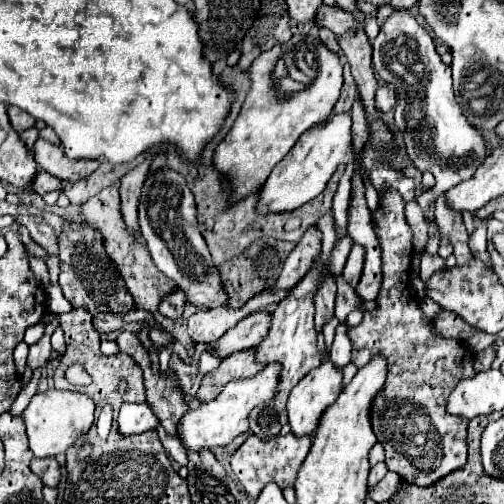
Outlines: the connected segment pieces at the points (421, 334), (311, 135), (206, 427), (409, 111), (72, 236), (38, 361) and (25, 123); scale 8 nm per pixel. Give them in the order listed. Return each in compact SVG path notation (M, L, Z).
M387 189L379 193L379 207L373 213L373 221L383 251L383 283L375 299L377 309L365 311L363 321L349 329L353 343L351 361L357 367L365 367L377 355L387 359L387 381L371 403L371 427L385 449L387 469L397 473L405 483L429 487L467 461L465 439L469 421L447 415L445 403L451 387L461 377L475 375L475 371L473 353L457 339L439 339L407 287L413 243L403 207L405 201L397 191Z
M335 113L327 125L315 127L307 131L299 143L291 149L291 153L275 165L269 179L263 183L255 213L257 215L273 215L273 213L291 213L301 205L315 199L335 173L337 165L353 161L351 153L351 115L349 113Z
M265 367L251 379L229 383L213 401L199 405L195 411L187 411L177 425L177 437L183 447L187 451L227 447L237 435L249 431L249 411L275 395L275 383L279 383L279 367Z
M395 11L381 27L373 41L373 69L385 83L395 87L399 99L395 107L395 125L403 135L405 151L415 169L433 173L433 195L439 197L461 181L471 179L487 157L485 139L461 113L451 87L449 65L441 63L431 35L409 11Z
M67 221L59 233L57 243L59 243L59 261L61 261L59 285L63 289L65 299L73 307L85 309L91 315L97 315L97 313L121 315L121 313L129 313L135 309L135 301L131 293L127 291L121 273L117 271L115 263L107 259L109 255L103 247L103 237L99 231L83 223Z
M53 323L45 327L45 335L43 335L43 339L41 339L39 343L35 343L35 345L29 347L27 365L29 365L31 369L39 369L39 367L43 369L43 367L47 365L47 361L51 359L51 343L49 343L51 333L53 333Z
M9 107L7 115L9 115L9 121L11 121L15 131L25 131L25 129L35 125L35 119L31 115L27 115L25 111L19 111L17 107Z

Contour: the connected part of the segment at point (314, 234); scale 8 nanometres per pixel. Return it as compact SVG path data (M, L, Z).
M309 227L305 231L303 239L289 253L289 257L283 265L281 277L277 279L273 289L291 289L291 287L295 287L305 277L305 273L311 269L311 263L315 263L315 259L319 257L321 241L323 241L321 231L317 227Z

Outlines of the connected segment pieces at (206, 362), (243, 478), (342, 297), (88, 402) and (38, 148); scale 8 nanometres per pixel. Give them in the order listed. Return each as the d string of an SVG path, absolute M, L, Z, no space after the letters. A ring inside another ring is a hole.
M205 354L199 358L198 369L202 373L208 373L218 367L220 360L210 354Z
M251 435L231 457L231 469L235 473L235 477L239 479L239 483L243 485L243 489L247 491L247 495L251 495L253 499L259 497L259 493L263 491L263 487L267 483L277 483L281 489L287 485L295 483L295 475L301 467L301 463L305 461L307 453L311 447L311 439L303 437L295 437L295 435L277 435L271 437L269 441L259 439L255 435Z
M341 275L335 277L337 281L337 299L335 299L335 317L343 323L345 317L361 303L361 299L355 295L355 289L345 283Z
M47 389L45 393L33 395L31 403L21 415L27 427L29 449L33 451L35 457L51 457L57 453L65 453L81 435L87 433L87 429L93 423L93 411L95 411L93 399L83 393Z
M41 137L35 141L33 155L39 169L45 169L57 179L67 179L71 183L89 177L99 167L99 161L93 159L77 159L77 161L67 159L67 155L59 145L53 145Z

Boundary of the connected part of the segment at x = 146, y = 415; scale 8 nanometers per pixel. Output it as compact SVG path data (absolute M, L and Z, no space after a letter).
M123 403L119 409L117 431L123 437L155 429L157 425L159 425L159 421L155 419L155 415L147 407L147 403Z

